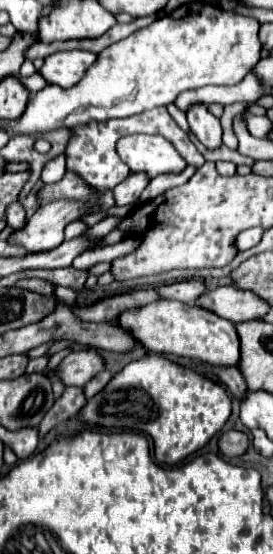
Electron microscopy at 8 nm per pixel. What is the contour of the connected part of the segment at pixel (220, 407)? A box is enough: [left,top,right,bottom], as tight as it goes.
[81,354,231,466]

